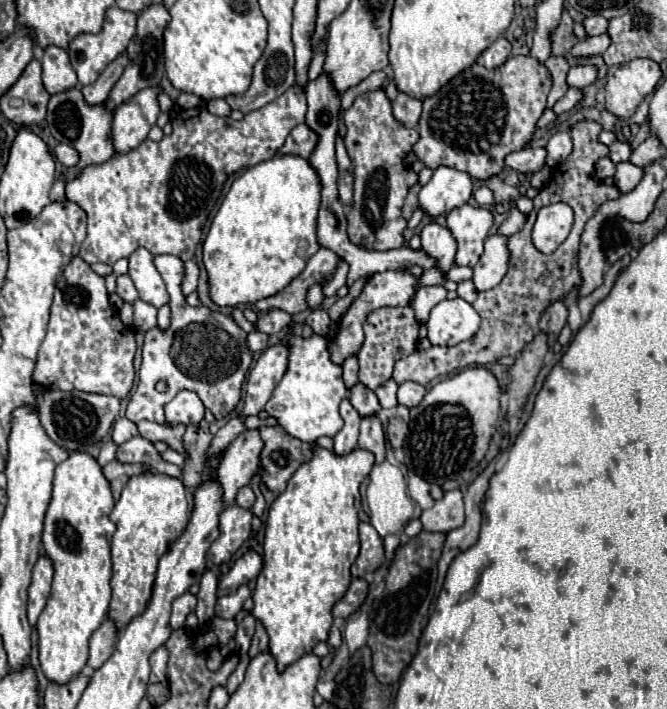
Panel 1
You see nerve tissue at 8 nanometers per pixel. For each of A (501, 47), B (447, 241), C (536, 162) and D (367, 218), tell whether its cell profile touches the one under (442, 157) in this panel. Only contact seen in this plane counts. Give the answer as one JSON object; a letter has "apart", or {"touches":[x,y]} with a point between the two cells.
{"A":{"touches":[494,68]},"B":"apart","C":{"touches":[511,153]},"D":{"touches":[416,140]}}

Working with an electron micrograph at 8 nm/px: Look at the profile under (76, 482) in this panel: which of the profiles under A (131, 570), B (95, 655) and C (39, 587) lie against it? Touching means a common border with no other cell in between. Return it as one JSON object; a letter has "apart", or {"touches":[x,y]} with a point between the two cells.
{"A":{"touches":[111,557]},"B":{"touches":[90,638]},"C":{"touches":[51,583]}}

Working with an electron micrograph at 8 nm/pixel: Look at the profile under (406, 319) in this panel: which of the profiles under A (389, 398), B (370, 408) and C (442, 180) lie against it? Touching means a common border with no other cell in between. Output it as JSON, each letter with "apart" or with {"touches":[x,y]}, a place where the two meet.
{"A":{"touches":[383,383]},"B":{"touches":[366,386]},"C":"apart"}

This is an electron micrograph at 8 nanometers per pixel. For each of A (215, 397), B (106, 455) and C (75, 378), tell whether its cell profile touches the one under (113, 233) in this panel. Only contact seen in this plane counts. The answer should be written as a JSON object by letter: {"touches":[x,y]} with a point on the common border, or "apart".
{"A":{"touches":[171,254]},"B":"apart","C":{"touches":[84,260]}}

